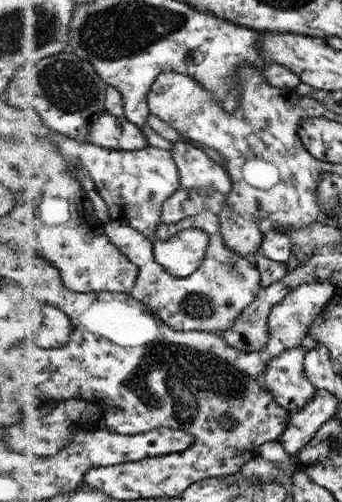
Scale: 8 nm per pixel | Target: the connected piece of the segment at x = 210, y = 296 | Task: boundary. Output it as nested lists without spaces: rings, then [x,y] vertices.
[[[197,211],[194,217],[188,217],[183,221],[180,221],[176,225],[167,225],[166,222],[159,228],[159,239],[166,241],[170,239],[172,235],[176,235],[178,231],[188,228],[202,228],[206,232],[210,233],[211,244],[207,251],[207,258],[202,264],[202,267],[192,275],[186,278],[180,278],[177,275],[172,275],[171,272],[166,271],[164,265],[160,265],[156,261],[156,240],[152,236],[144,234],[143,231],[137,230],[134,227],[130,227],[127,224],[119,224],[112,222],[107,224],[107,234],[111,236],[112,242],[114,242],[124,254],[130,256],[132,262],[139,264],[140,275],[135,290],[130,293],[142,303],[148,304],[167,324],[170,324],[174,329],[178,331],[209,331],[212,333],[222,333],[226,330],[232,329],[232,326],[236,325],[236,320],[250,307],[263,289],[263,282],[261,277],[261,271],[258,264],[252,257],[246,257],[242,254],[238,254],[236,250],[232,250],[227,244],[227,240],[224,239],[222,231],[222,219],[220,215],[217,215],[212,211]]]

